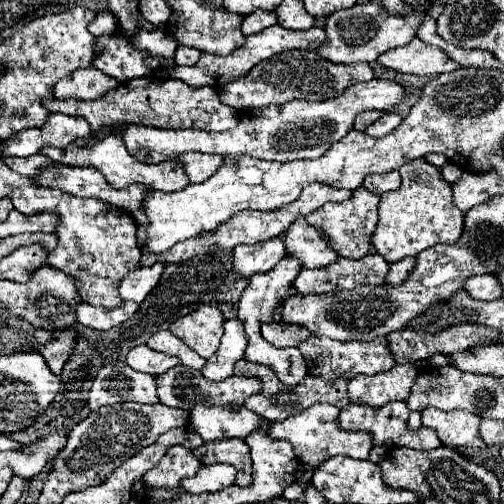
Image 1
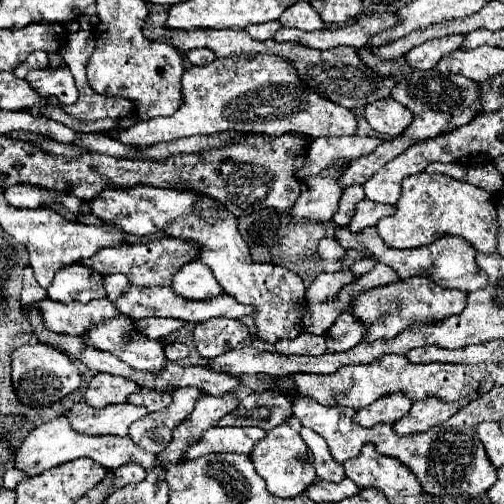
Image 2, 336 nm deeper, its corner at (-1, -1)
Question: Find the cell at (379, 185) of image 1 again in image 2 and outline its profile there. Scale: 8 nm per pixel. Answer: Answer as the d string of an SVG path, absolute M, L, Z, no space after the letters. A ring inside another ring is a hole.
M363 198L363 200L357 204L355 216L353 216L349 228L351 228L353 232L361 232L363 228L375 226L381 218L391 216L393 212L395 212L395 206L393 206L393 204L379 204L379 202L373 202L373 200L369 200L369 198Z

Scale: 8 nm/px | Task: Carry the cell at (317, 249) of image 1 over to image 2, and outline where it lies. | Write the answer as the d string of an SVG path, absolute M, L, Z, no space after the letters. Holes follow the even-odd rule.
M337 226L333 232L333 238L345 250L365 250L375 262L383 262L383 264L391 266L399 274L401 280L407 280L407 278L413 278L413 276L427 272L429 280L433 280L441 288L455 288L455 290L463 290L463 292L473 292L473 290L487 284L487 274L475 262L475 248L467 240L463 240L461 236L441 236L427 246L419 246L419 248L411 248L411 250L387 248L383 244L381 236L377 234L375 226L365 228L357 234L353 234L347 226Z

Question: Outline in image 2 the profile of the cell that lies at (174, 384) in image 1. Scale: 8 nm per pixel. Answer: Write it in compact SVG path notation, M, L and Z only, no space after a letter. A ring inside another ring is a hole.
M119 316L105 320L97 328L91 328L85 336L87 344L95 344L99 350L107 350L135 370L161 374L165 370L165 354L161 340L141 338L133 328L133 318Z

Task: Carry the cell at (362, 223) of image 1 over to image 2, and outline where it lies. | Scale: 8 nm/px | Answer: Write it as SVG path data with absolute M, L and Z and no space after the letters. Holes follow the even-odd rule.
M353 186L353 188L347 188L339 200L339 210L337 214L333 216L333 222L337 226L349 226L351 218L353 218L353 212L355 212L355 206L359 200L365 198L365 192L361 186Z

